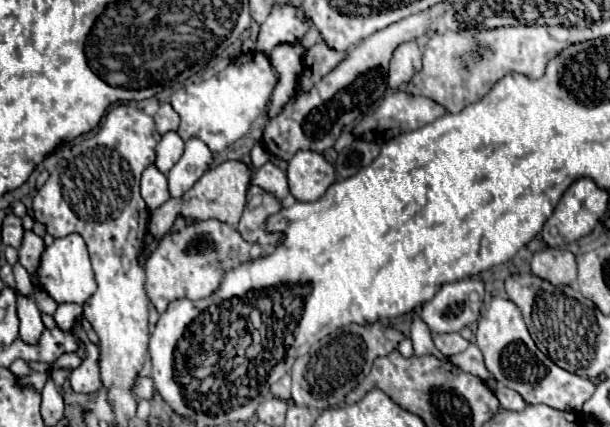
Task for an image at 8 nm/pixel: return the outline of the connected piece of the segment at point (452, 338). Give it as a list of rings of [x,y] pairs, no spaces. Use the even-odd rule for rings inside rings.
[[[443,333],[443,335],[433,335],[433,343],[435,347],[445,355],[457,355],[461,351],[465,351],[469,347],[469,341],[465,341],[459,333]]]

